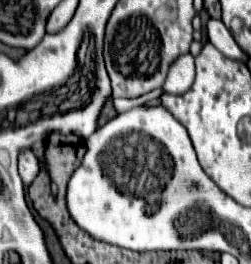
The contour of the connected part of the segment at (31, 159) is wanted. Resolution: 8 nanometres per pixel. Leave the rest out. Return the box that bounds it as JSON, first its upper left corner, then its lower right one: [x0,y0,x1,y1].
[19,148,39,186]

